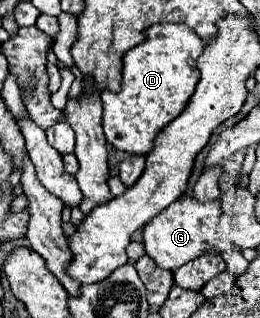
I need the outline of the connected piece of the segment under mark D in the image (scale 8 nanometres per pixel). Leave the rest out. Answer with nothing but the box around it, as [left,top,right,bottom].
[100,23,206,155]

